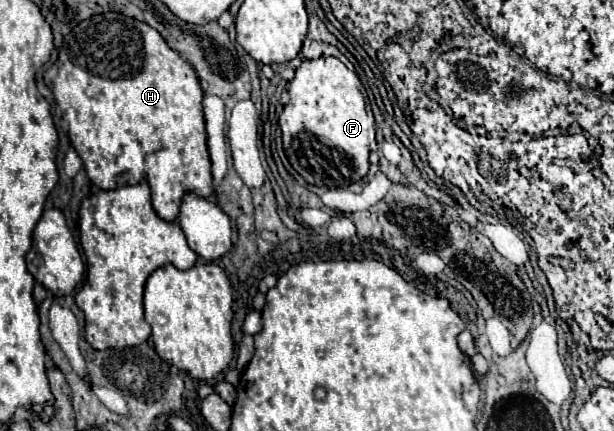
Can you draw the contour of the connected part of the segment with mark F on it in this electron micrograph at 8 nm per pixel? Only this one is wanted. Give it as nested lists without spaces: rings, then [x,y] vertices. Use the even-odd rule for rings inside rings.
[[[338,58],[304,60],[288,86],[290,102],[279,115],[284,150],[292,168],[312,186],[340,188],[362,180],[373,151],[382,153],[386,140],[377,140],[374,115],[367,106],[366,90],[358,76]]]

